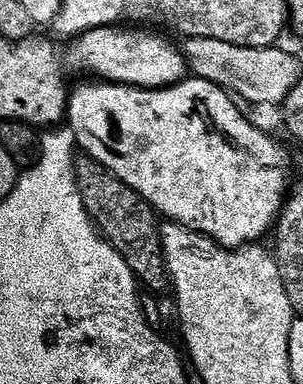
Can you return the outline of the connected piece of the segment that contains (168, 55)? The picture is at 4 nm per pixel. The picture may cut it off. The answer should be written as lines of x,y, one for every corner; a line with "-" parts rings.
113,28
87,30
71,43
76,58
88,70
93,70
97,79
126,86
159,88
176,86
189,77
190,65
179,45
175,46
160,34
151,34
148,28

